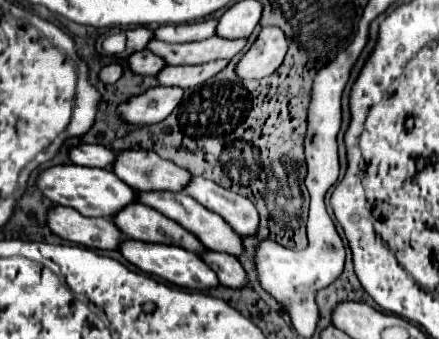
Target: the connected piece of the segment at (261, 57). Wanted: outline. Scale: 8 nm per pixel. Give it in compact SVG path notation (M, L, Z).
M267 26L261 30L249 52L237 64L239 78L265 78L271 76L283 62L289 42L281 28Z

